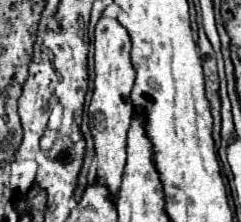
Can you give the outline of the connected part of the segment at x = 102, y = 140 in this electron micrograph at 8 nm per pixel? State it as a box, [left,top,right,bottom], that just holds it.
[89,19,135,203]

